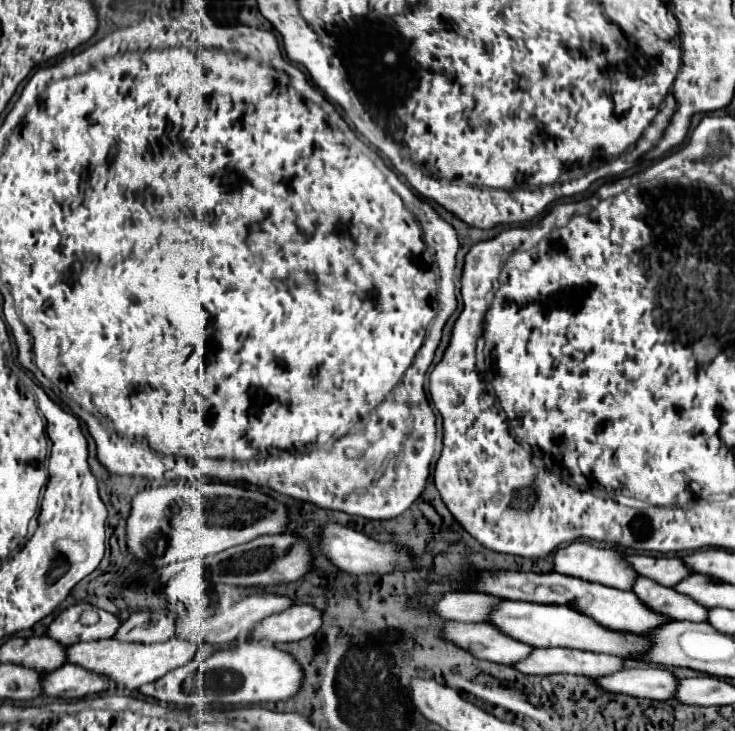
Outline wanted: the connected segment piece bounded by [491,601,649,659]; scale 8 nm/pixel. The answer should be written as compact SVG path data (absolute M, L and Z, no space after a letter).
M503 601L499 603L499 611L491 615L491 625L499 627L499 631L503 631L505 635L511 635L513 639L519 639L521 643L527 643L531 647L569 647L593 653L609 653L621 659L627 659L629 655L639 655L649 645L649 641L641 635L625 635L621 631L609 631L591 621L591 617L579 615L575 609L561 605Z

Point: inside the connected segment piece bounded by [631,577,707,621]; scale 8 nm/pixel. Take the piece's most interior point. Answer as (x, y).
(667, 601)

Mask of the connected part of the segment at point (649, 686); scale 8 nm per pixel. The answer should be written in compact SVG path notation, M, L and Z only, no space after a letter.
M621 669L611 675L589 679L603 691L645 699L671 699L677 683L667 669Z

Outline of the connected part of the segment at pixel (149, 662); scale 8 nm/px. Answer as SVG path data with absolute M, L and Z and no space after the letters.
M115 639L105 641L93 641L93 643L75 643L65 649L65 663L79 665L87 671L93 671L97 675L107 677L111 683L115 683L117 689L139 689L145 683L153 683L161 675L185 665L191 661L191 657L197 653L199 645L191 645L183 639L169 639L165 643L153 643L153 645L139 645L139 643L121 643Z

